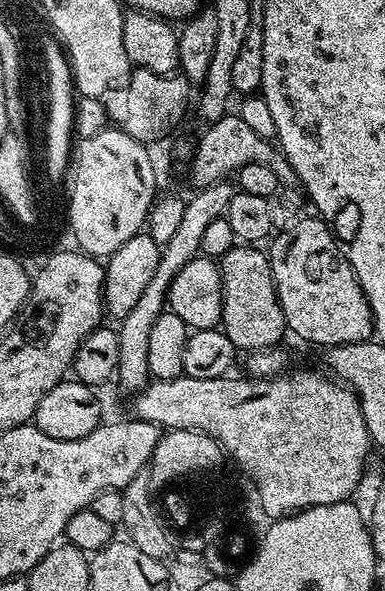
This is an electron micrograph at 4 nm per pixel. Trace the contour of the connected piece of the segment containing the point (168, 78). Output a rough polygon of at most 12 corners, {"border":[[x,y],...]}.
{"border":[[134,68],[104,98],[116,128],[152,145],[184,119],[191,82]]}

